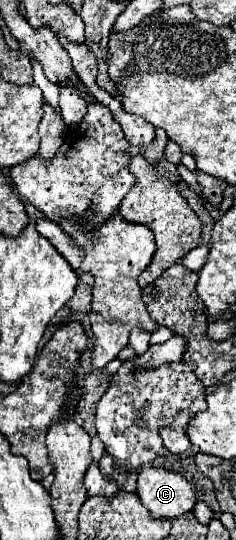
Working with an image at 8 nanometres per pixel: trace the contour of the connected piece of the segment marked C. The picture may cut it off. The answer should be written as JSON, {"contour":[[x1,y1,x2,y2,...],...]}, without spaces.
{"contour":[[143,467,137,477,137,495,153,519,173,519,189,513,197,501,193,485,167,469]]}

